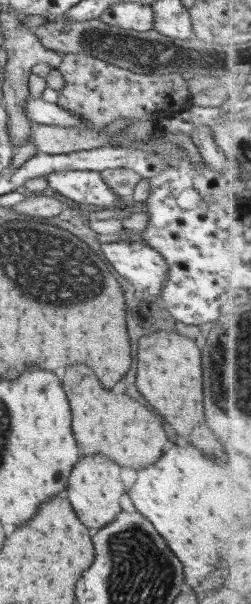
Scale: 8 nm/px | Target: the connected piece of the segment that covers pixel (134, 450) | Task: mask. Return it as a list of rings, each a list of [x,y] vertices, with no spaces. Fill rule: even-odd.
[[[70,366],[62,386],[74,416],[72,430],[84,454],[104,454],[116,464],[136,470],[148,468],[160,458],[168,436],[160,420],[142,404],[128,398],[126,394],[116,396],[114,392],[104,390],[94,372],[86,366]]]

